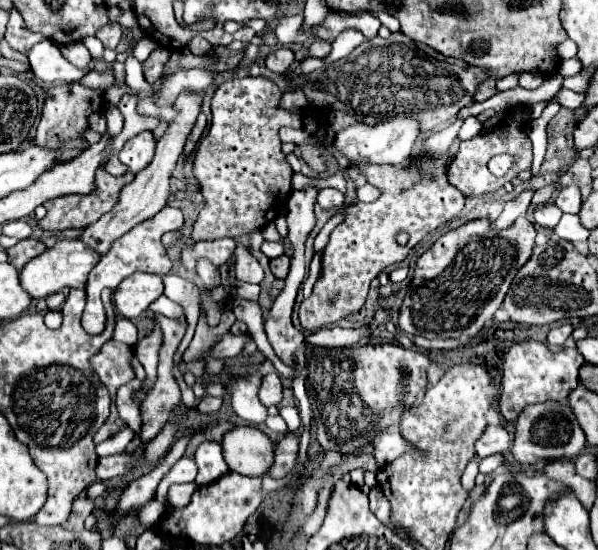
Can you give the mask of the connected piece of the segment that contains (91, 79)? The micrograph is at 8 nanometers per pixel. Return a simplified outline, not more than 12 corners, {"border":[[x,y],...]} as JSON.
{"border":[[91,70],[79,80],[81,86],[107,90],[113,84],[111,72]]}

